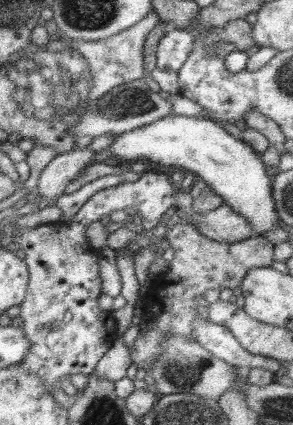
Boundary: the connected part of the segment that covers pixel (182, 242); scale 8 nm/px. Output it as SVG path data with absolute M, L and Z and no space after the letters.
M178 221L165 232L168 246L173 249L173 257L168 263L168 271L154 276L151 280L151 292L145 296L145 301L139 303L139 311L147 322L155 324L146 332L139 332L131 346L130 359L135 368L143 368L157 360L158 354L167 340L167 336L185 336L195 342L193 337L193 322L204 320L197 313L196 307L205 304L202 297L207 290L231 289L238 291L243 276L251 268L267 268L274 261L272 258L272 243L261 235L244 238L239 242L215 242L200 234L191 224Z

